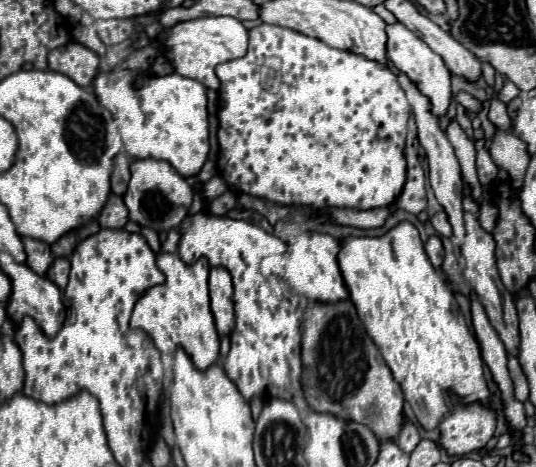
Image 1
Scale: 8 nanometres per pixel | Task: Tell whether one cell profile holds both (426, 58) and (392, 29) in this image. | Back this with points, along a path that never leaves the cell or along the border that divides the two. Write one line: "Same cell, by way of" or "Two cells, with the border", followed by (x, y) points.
Same cell, by way of (417, 47)

